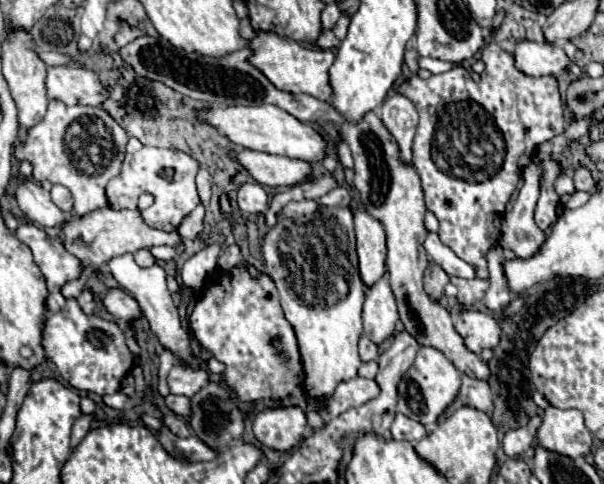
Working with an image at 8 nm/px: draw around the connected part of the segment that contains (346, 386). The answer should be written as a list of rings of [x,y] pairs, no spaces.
[[[355,377],[349,381],[341,381],[335,387],[333,395],[329,395],[321,401],[319,409],[321,409],[321,413],[325,413],[329,417],[337,417],[343,411],[347,411],[349,407],[359,407],[377,395],[379,395],[379,387],[373,379]]]

